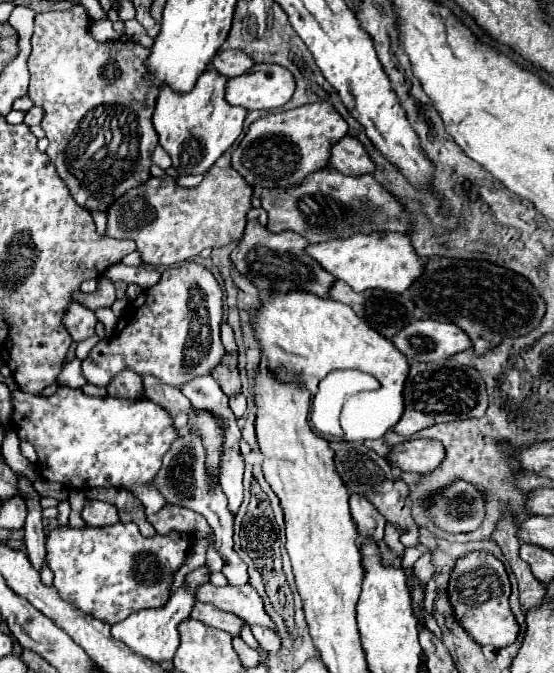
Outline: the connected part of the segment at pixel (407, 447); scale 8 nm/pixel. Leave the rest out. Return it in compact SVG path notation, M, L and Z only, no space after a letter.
M407 440L389 452L387 460L401 468L403 472L417 472L417 474L429 474L429 470L435 470L445 458L445 448L437 440Z

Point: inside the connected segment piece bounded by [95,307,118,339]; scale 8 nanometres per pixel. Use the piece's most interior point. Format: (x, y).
(105, 315)

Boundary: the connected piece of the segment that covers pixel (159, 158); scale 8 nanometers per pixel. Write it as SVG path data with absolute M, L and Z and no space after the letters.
M157 146L153 152L153 164L161 166L163 170L167 170L171 166L171 156L167 154L167 150L163 150L163 146Z

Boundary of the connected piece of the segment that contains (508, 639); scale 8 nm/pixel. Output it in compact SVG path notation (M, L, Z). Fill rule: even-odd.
M469 552L459 558L449 578L449 602L459 618L461 626L475 638L475 642L493 644L495 648L505 648L513 644L519 636L519 624L509 608L511 584L501 560L491 552ZM477 572L477 576L475 576Z

